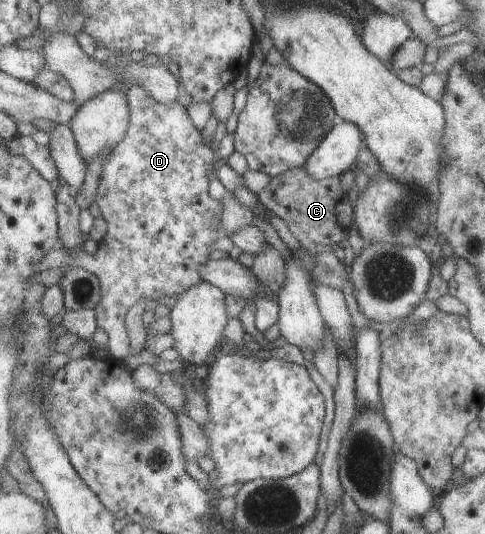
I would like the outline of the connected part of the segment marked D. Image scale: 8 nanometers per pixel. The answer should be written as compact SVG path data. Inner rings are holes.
M133 86L127 90L126 100L130 106L130 127L122 143L105 160L96 195L95 202L107 225L107 233L98 243L99 249L94 254L86 253L82 249L72 254L60 245L36 265L37 272L54 267L79 266L99 277L102 296L94 310L99 327L110 337L106 353L119 360L131 355L128 329L125 327L126 315L131 307L143 298L159 302L161 297L180 295L202 280L199 268L209 259L209 244L219 238L218 223L222 216L222 201L207 194L211 183L209 171L217 161L227 161L236 150L231 135L221 141L219 151L203 143L201 130L193 125L185 110L185 101L159 103L141 86Z

